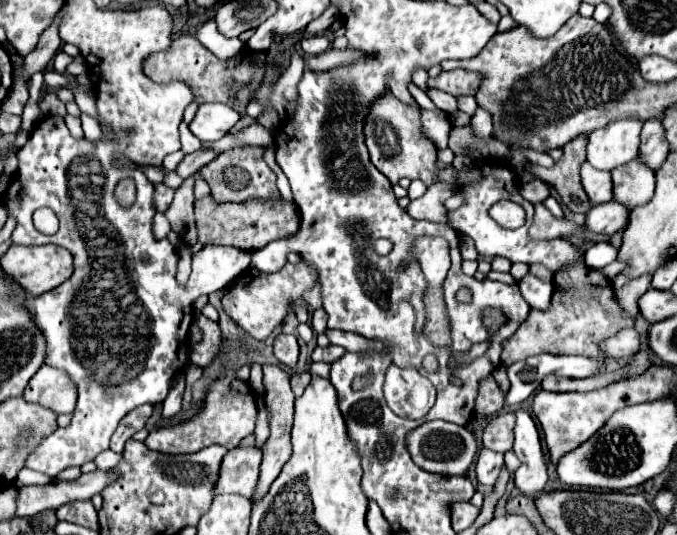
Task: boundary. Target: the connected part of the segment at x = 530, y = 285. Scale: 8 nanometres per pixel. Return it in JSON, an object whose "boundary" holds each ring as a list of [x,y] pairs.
{"boundary":[[[532,275],[532,279],[526,279],[524,283],[520,283],[520,293],[532,309],[540,309],[540,311],[548,309],[552,291],[554,291],[552,285],[544,283],[542,279],[538,279],[534,275]]]}

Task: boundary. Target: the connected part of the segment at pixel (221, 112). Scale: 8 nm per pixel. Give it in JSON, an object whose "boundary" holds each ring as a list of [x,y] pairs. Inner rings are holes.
{"boundary":[[[202,103],[196,111],[194,121],[190,123],[190,131],[204,143],[212,143],[222,139],[240,119],[240,115],[222,103]]]}

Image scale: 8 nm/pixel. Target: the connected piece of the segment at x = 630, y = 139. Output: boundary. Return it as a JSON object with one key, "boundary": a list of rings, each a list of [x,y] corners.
{"boundary":[[[636,117],[610,121],[606,127],[588,135],[588,163],[596,169],[612,171],[632,161],[640,147],[642,121]]]}

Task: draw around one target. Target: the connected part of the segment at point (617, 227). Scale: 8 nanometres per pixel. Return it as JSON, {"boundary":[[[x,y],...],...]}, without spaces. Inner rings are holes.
{"boundary":[[[608,201],[604,205],[596,205],[586,215],[586,229],[594,233],[616,233],[626,227],[628,221],[628,209],[620,207],[618,201]]]}

